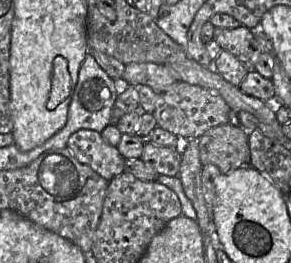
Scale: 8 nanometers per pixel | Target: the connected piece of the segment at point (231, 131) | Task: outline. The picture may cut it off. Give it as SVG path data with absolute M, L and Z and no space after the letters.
M226 123L206 131L198 139L203 165L215 165L221 174L229 174L249 164L248 135L237 123Z

